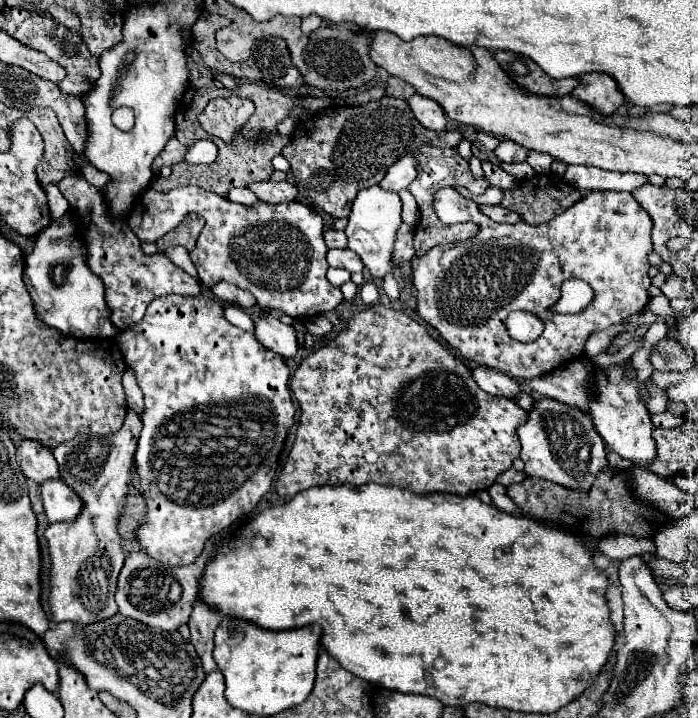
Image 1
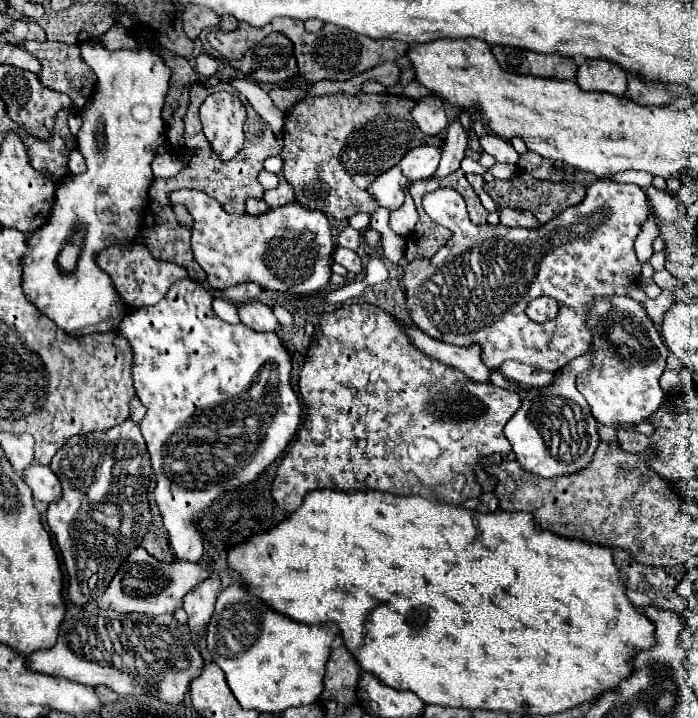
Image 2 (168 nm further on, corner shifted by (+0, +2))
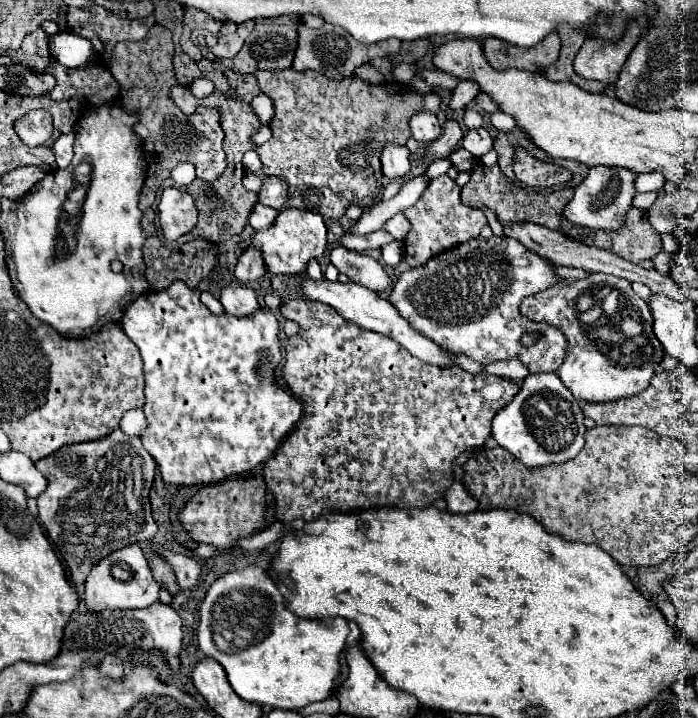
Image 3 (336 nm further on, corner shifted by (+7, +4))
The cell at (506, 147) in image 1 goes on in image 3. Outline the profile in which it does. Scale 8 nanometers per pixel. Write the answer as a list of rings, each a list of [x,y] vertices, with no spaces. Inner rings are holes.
[[[470,129],[462,141],[464,149],[468,149],[474,157],[482,157],[494,147],[494,137],[486,129]]]

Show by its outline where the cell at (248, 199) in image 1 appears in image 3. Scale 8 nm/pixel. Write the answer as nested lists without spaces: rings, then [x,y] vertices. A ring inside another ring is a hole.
[[[256,203],[252,213],[250,213],[250,227],[252,229],[262,229],[266,225],[272,225],[274,215],[276,215],[276,209],[270,209],[270,207],[262,205],[262,203]]]

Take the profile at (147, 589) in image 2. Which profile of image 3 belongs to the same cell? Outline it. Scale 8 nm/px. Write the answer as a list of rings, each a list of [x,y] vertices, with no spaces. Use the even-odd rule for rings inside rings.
[[[128,545],[108,555],[104,561],[100,561],[100,565],[96,565],[96,569],[92,569],[92,573],[84,583],[84,601],[86,601],[86,607],[92,611],[146,609],[158,603],[158,593],[160,593],[160,585],[152,577],[148,561],[142,555],[138,545]]]

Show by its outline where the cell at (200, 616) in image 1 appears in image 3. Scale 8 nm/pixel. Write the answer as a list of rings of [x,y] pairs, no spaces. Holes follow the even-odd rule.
[[[160,551],[166,561],[172,565],[176,577],[178,577],[178,585],[180,589],[192,589],[202,573],[202,565],[196,557],[186,557],[186,555],[178,555],[172,551]]]

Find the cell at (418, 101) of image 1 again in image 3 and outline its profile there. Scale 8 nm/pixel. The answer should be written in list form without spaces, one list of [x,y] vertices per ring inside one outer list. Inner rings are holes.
[[[420,111],[420,113],[414,113],[410,117],[410,131],[412,131],[412,137],[416,141],[430,143],[442,133],[442,127],[440,127],[440,123],[438,123],[434,113]]]

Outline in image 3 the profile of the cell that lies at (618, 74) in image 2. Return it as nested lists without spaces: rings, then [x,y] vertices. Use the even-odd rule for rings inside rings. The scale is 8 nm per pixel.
[[[630,23],[626,37],[618,43],[606,43],[602,39],[588,37],[580,47],[574,59],[574,71],[584,79],[602,81],[604,85],[612,85],[618,79],[618,73],[628,59],[628,53],[640,39],[640,27]]]

